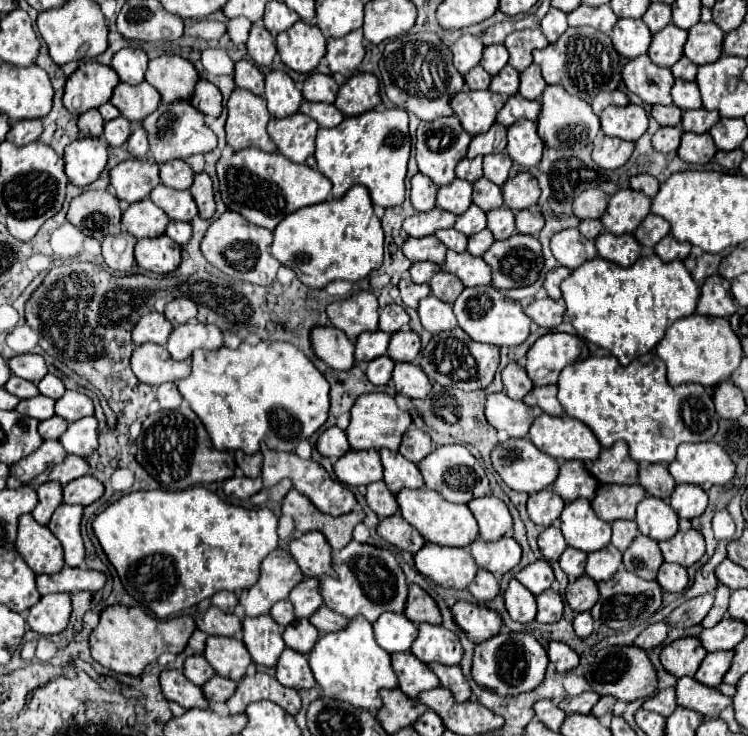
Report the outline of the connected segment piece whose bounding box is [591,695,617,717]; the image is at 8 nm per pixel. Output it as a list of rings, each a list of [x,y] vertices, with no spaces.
[[[607,695],[607,697],[601,697],[599,703],[591,709],[591,713],[593,713],[595,717],[603,717],[605,713],[611,713],[611,711],[613,711],[615,701],[617,701],[617,699],[615,699],[615,697],[609,697],[609,695]]]

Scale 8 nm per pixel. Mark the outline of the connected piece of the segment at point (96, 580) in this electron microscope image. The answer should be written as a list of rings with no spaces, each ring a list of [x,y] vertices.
[[[65,565],[59,573],[37,575],[37,589],[41,595],[61,593],[61,591],[99,591],[105,585],[107,577],[103,571],[81,569]]]

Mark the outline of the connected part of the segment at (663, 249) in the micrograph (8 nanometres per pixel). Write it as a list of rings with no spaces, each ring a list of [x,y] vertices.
[[[667,235],[663,237],[657,245],[655,245],[655,255],[659,255],[661,261],[673,261],[673,259],[685,259],[691,251],[691,245],[689,243],[679,243],[673,235]]]

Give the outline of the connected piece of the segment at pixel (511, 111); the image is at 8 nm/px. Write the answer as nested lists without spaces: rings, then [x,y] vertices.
[[[517,93],[517,95],[511,95],[511,97],[507,99],[507,103],[503,105],[503,109],[501,109],[499,115],[497,115],[497,123],[509,127],[509,125],[513,125],[513,123],[519,121],[519,119],[537,121],[539,111],[541,111],[541,103],[539,103],[539,101],[523,99],[523,97]]]

